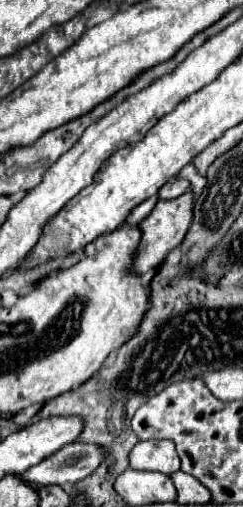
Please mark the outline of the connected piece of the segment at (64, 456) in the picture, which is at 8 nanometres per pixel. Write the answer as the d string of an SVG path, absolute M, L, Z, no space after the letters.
M73 442L63 446L63 450L51 454L37 466L23 472L23 480L37 486L47 484L75 484L89 474L93 474L107 454L99 450L99 446L91 446L85 442Z

